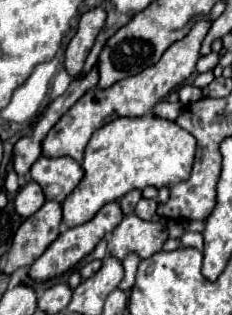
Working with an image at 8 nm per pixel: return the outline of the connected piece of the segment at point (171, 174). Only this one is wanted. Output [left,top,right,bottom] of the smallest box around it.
[61,115,197,227]

